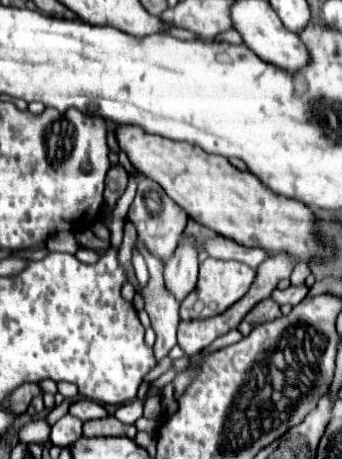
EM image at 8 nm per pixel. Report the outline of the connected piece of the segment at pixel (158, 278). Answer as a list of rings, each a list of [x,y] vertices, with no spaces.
[[[140,248],[140,252],[146,258],[150,270],[150,282],[142,290],[142,296],[146,298],[146,312],[156,332],[154,356],[156,360],[162,360],[176,346],[176,328],[180,320],[178,304],[176,300],[172,300],[172,296],[168,296],[168,292],[164,292],[162,264],[146,248]]]

